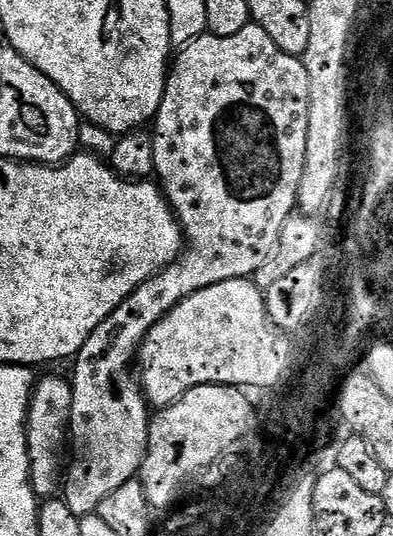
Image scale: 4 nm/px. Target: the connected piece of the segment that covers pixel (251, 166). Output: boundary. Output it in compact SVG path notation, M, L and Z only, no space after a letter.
M254 23L241 27L241 31L237 31L237 35L222 37L208 32L202 33L197 40L189 41L182 46L178 50L177 56L170 62L165 99L161 99L159 113L153 122L153 163L155 164L157 184L162 189L168 205L171 206L171 212L179 219L179 228L183 230L185 248L179 260L168 265L166 269L159 270L145 283L141 283L141 287L137 287L133 291L133 295L129 295L129 299L125 299L125 303L121 303L121 307L117 307L113 311L113 315L109 315L109 319L105 319L105 323L101 323L101 327L97 327L97 331L93 331L93 335L89 335L89 339L85 339L85 347L81 347L81 351L73 359L75 374L70 374L69 377L73 391L73 411L71 412L71 432L69 434L69 441L73 446L73 456L70 458L64 476L63 500L79 518L92 516L98 512L101 501L111 495L113 491L117 491L123 483L134 480L143 465L149 443L149 412L147 413L149 402L143 396L143 386L133 362L138 358L139 348L143 346L143 340L149 335L149 331L161 318L169 315L169 311L173 311L173 307L177 307L177 303L181 303L189 295L193 295L205 287L213 287L213 283L225 283L229 279L241 279L242 277L251 279L257 269L274 255L281 239L282 228L285 227L286 220L296 212L299 204L301 175L305 171L305 155L309 143L310 87L309 71L305 71L302 60L281 51L281 47L277 47L277 43L273 43L273 39L269 39L269 34L260 25Z

